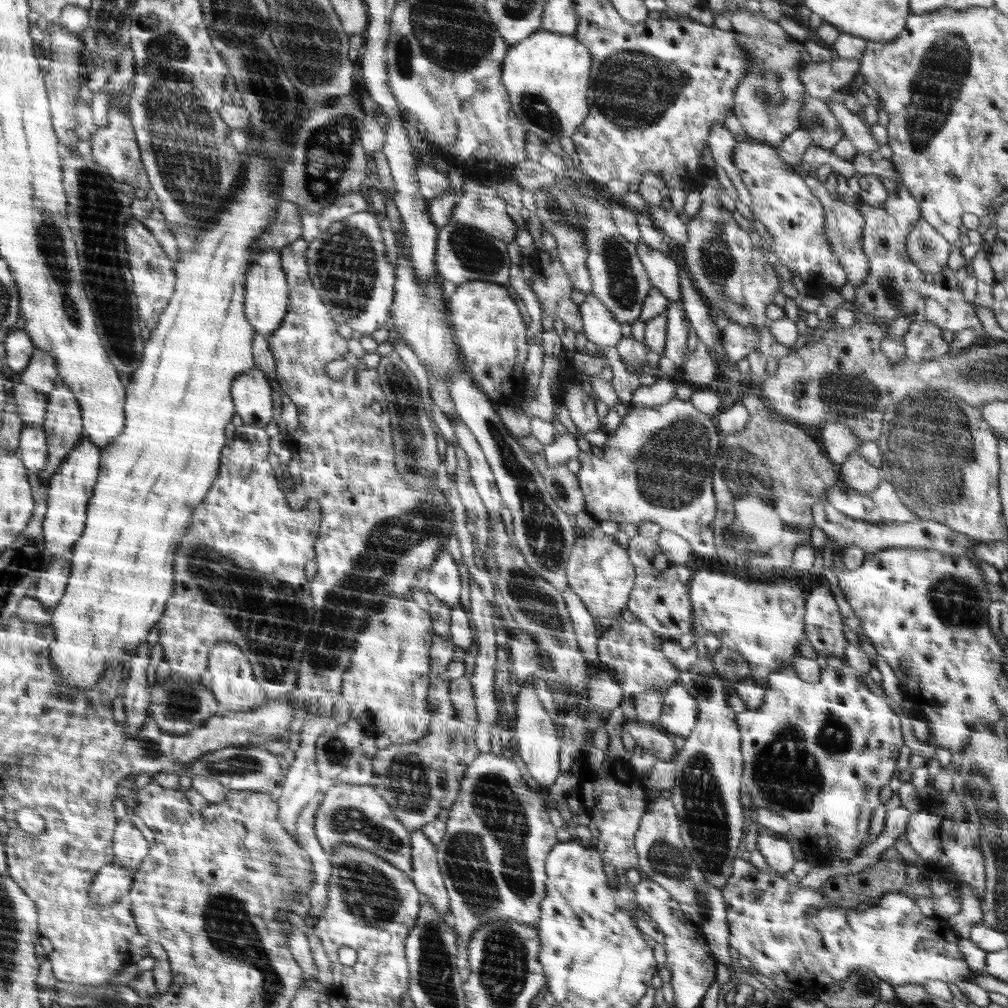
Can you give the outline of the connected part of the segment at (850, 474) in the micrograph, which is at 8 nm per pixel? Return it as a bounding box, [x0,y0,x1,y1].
[839,452,881,492]

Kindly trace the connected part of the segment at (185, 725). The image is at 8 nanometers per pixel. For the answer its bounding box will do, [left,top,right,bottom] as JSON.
[148,672,221,735]

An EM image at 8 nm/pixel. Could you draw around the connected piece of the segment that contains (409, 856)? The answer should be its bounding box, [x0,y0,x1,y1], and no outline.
[314,784,414,873]

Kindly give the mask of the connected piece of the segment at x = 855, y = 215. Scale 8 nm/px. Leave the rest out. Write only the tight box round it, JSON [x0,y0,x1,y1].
[805,175,869,287]

